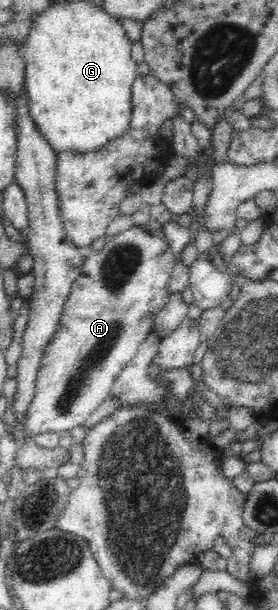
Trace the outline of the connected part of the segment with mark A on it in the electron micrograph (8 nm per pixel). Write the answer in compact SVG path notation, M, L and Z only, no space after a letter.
M135 224L109 236L99 252L87 254L81 275L73 282L63 306L53 340L45 346L37 372L34 400L28 406L20 428L25 440L43 432L63 433L81 427L87 417L109 399L118 374L132 361L141 342L153 332L155 318L151 319L152 315L157 315L170 299L169 278L176 257L160 233L149 232Z

